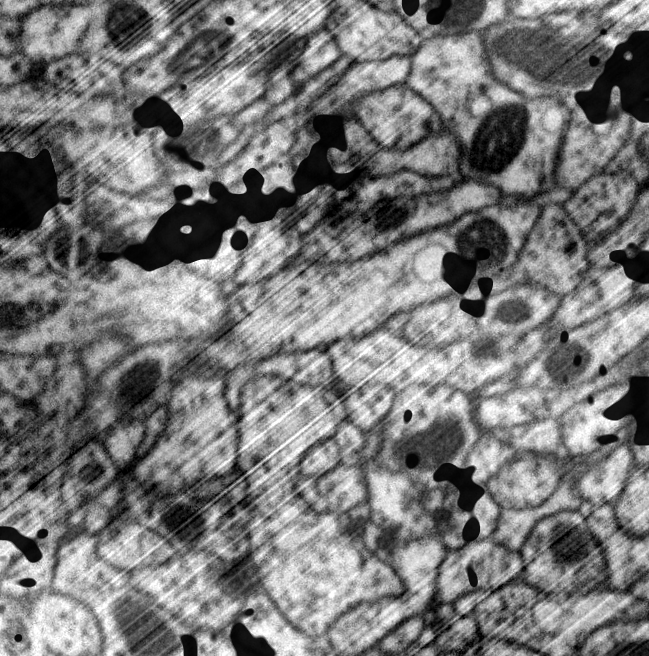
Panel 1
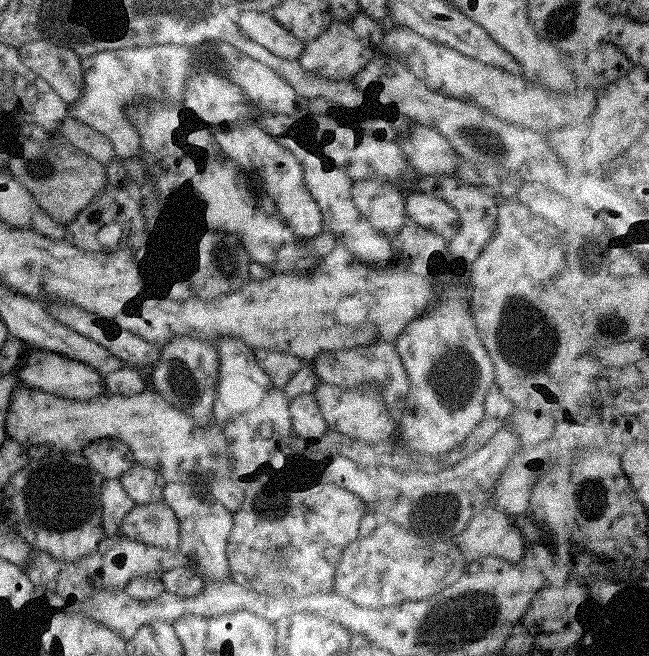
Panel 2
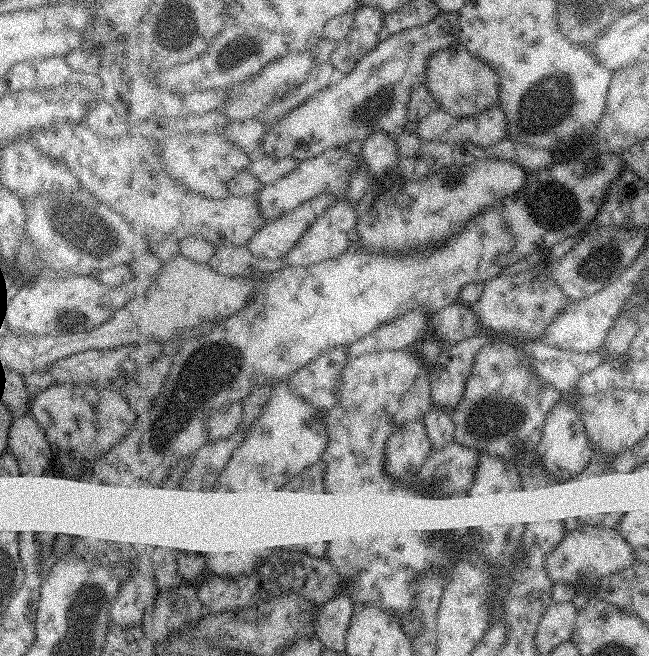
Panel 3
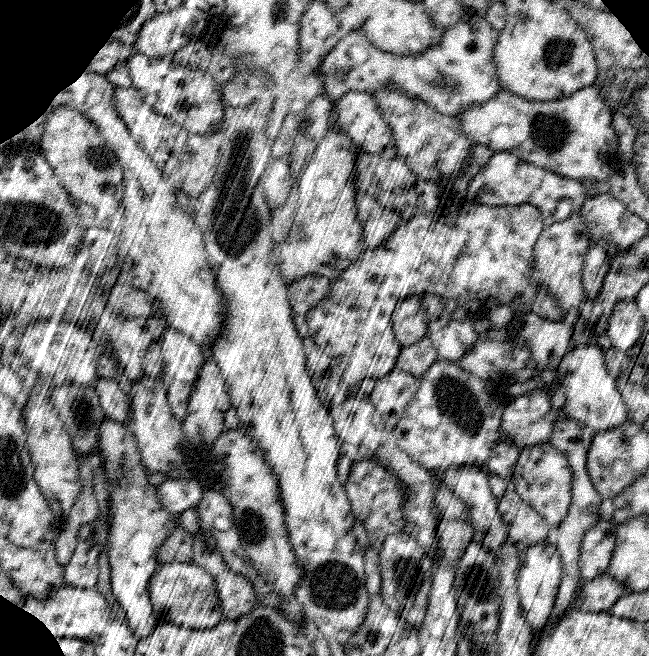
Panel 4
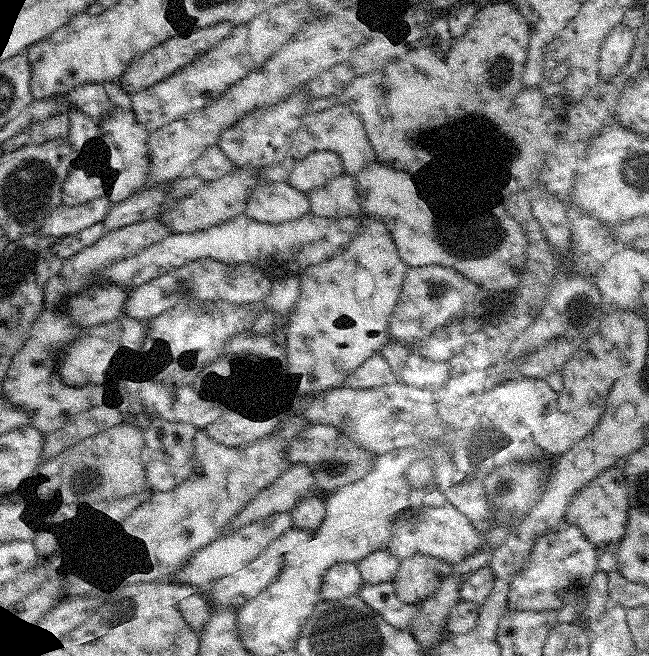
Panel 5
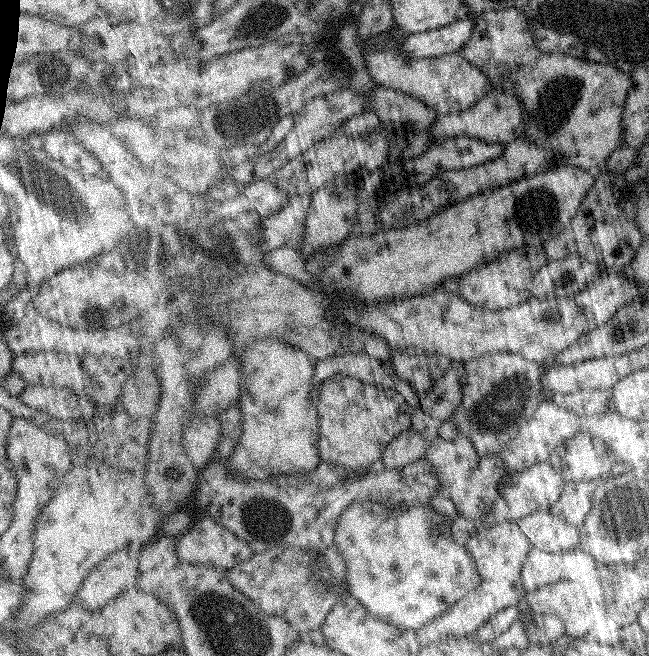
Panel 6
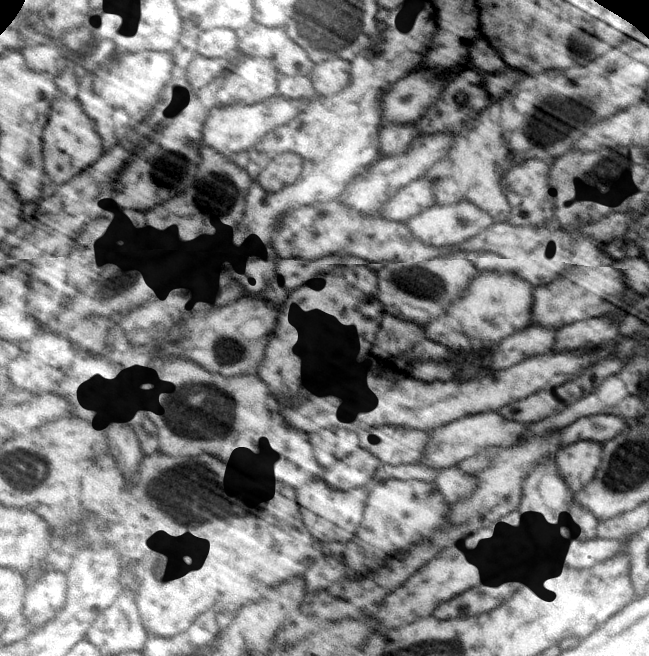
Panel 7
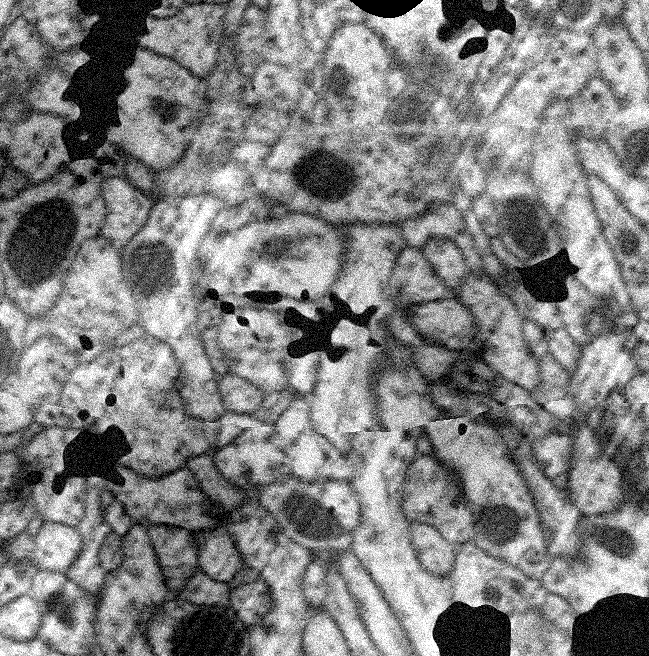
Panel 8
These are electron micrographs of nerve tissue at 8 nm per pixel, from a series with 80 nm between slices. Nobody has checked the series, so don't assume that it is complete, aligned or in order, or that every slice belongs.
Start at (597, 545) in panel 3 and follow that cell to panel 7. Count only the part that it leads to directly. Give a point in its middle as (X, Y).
(252, 78)

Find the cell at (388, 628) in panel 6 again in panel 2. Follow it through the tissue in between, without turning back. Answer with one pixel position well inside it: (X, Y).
(302, 641)

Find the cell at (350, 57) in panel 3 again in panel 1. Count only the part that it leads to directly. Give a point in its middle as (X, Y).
(322, 50)

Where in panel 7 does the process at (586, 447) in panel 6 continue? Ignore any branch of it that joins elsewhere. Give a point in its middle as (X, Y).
(330, 74)

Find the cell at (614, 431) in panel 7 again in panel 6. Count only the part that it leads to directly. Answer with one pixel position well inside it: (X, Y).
(436, 44)

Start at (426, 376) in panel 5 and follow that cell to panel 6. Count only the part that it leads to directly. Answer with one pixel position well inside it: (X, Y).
(410, 448)

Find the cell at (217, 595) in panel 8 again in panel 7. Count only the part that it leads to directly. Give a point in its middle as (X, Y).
(275, 40)

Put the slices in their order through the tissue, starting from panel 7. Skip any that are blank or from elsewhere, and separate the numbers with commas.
7, 5, 2, 8, 6, 1, 4, 3

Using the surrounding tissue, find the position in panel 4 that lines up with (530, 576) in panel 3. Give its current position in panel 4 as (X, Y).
(571, 338)

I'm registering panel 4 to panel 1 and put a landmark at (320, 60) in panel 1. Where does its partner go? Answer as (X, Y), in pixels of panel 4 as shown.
(85, 564)

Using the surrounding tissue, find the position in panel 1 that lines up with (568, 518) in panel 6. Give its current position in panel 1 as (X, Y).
(505, 548)

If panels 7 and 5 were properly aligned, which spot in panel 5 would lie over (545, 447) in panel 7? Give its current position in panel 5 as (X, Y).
(120, 198)

